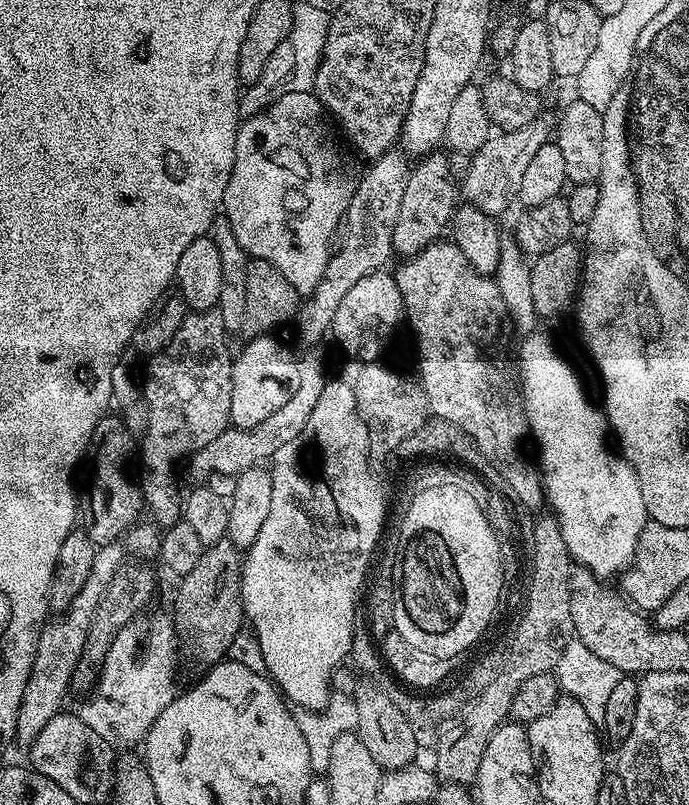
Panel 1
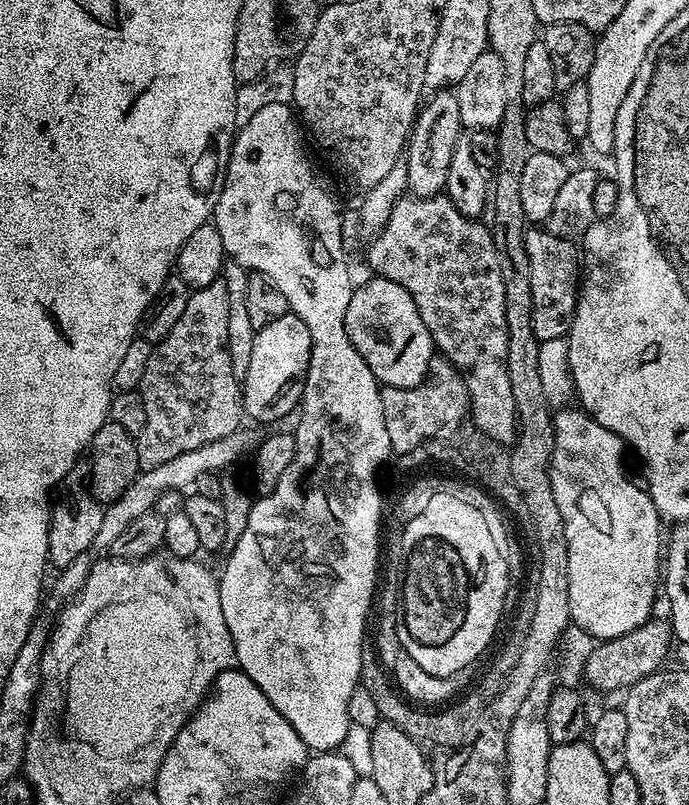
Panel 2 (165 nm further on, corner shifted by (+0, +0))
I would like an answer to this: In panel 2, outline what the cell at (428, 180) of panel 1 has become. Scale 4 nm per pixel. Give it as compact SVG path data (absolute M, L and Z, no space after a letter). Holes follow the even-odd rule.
M443 90L423 101L412 124L406 145L408 185L413 196L438 196L446 189L446 178L450 174L450 158L461 143L462 114L458 114L458 98L455 91Z

